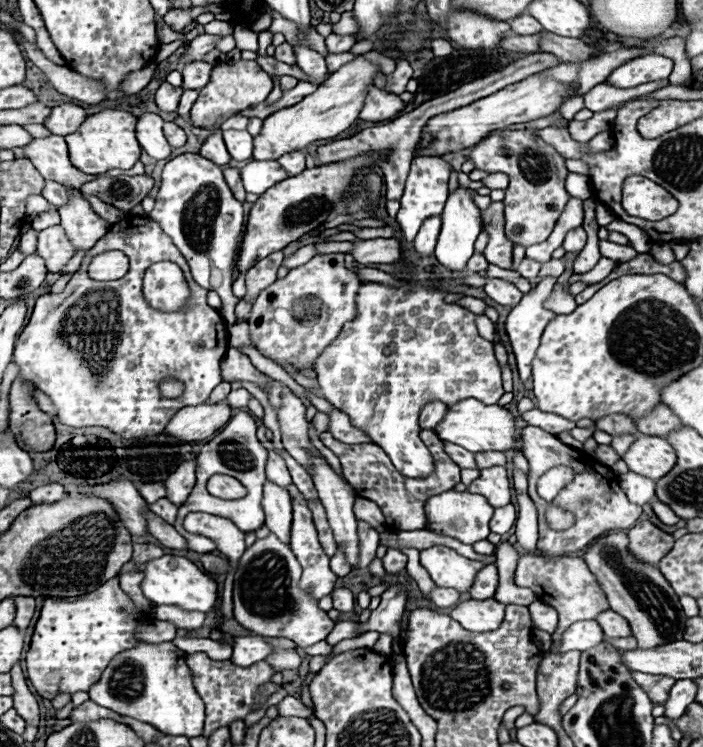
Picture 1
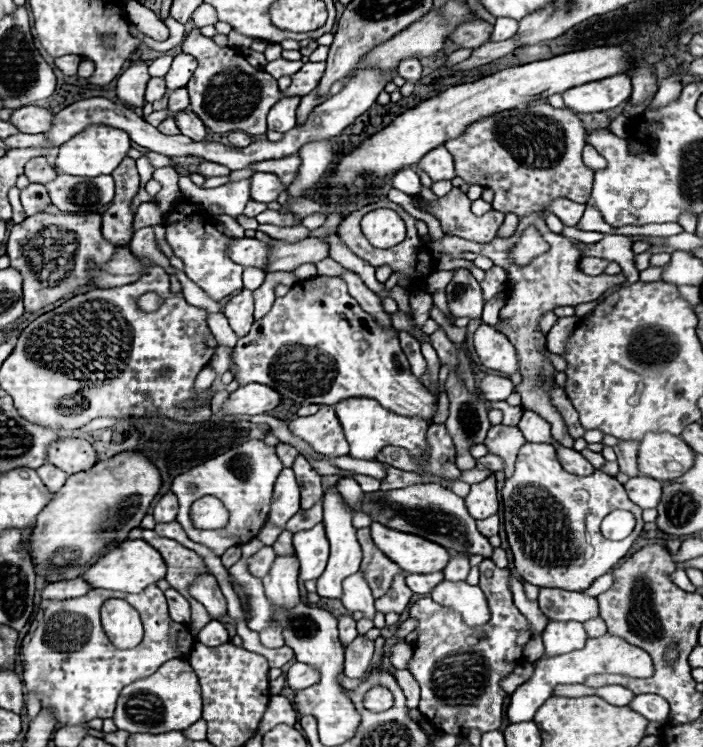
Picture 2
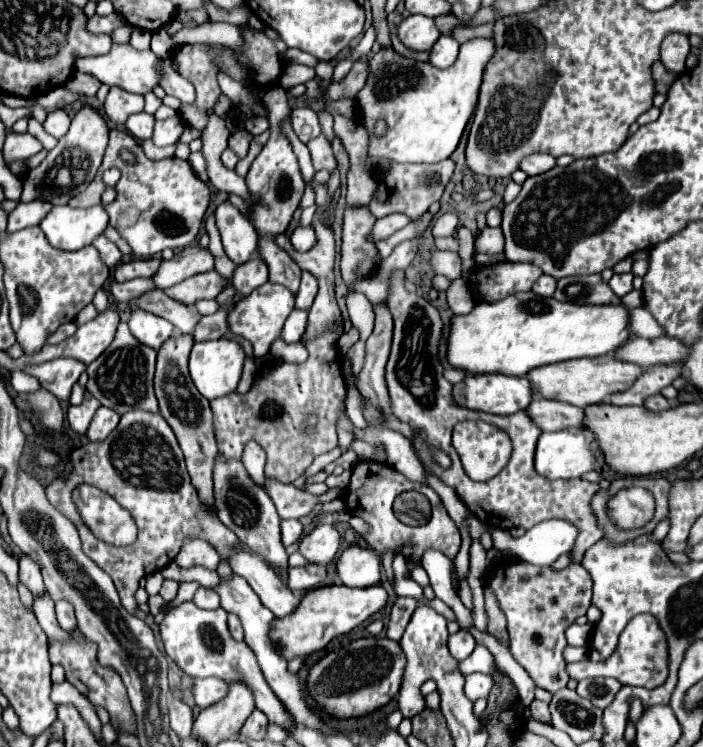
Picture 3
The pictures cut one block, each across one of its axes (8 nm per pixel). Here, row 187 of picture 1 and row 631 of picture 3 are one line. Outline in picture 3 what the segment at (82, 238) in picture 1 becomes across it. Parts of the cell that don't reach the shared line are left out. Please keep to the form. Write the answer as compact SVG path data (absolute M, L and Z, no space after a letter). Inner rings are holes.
M58 600L56 602L56 618L60 628L64 628L66 632L70 632L76 626L76 616L74 616L74 608L72 604L68 604L66 600Z

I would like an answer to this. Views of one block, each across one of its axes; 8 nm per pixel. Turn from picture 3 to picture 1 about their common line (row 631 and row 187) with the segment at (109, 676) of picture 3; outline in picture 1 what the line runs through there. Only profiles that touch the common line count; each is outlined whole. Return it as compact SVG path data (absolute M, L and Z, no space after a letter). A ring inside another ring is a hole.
M50 134L48 138L34 138L28 146L24 146L24 156L32 160L36 170L46 178L72 188L80 188L84 182L90 182L96 176L84 176L76 172L68 160L68 148L64 136Z

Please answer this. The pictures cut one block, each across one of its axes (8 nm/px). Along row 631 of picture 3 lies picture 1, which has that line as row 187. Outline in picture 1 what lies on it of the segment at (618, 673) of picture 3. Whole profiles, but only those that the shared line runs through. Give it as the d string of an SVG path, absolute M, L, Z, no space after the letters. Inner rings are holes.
M630 176L624 182L624 210L644 220L662 220L678 210L676 198L644 176Z

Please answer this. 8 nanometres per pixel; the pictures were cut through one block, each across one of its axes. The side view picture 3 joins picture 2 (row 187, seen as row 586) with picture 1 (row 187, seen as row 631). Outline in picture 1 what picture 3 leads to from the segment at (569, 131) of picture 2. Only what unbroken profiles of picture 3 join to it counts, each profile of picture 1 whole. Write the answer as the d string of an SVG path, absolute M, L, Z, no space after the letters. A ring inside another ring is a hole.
M502 130L492 132L484 140L472 146L468 160L476 170L504 172L510 178L510 186L504 196L504 232L514 246L532 246L548 240L560 214L564 212L570 194L566 192L566 164L564 158L532 130Z

